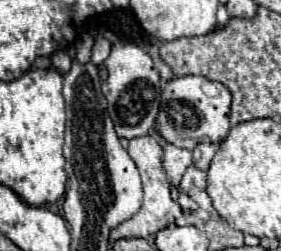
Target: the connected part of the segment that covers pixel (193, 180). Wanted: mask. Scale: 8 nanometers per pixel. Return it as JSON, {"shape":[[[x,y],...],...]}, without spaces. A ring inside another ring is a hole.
{"shape":[[[189,166],[187,170],[185,170],[185,174],[183,174],[183,180],[181,180],[181,184],[179,184],[179,188],[183,190],[183,192],[187,192],[191,186],[197,186],[197,188],[205,188],[205,172],[203,170],[199,170],[199,168],[195,168],[195,166]]]}

